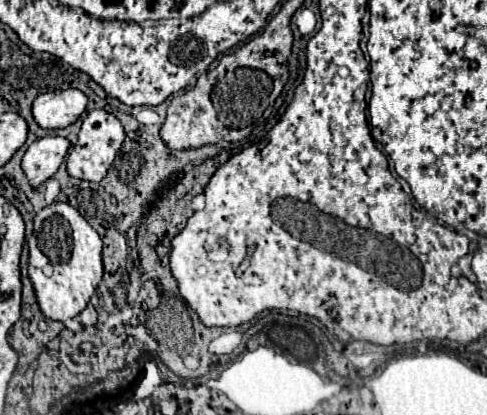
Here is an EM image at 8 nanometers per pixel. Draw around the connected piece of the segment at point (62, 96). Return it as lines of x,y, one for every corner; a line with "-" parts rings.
61,90
39,94
33,102
33,118
45,128
65,128
73,124
87,106
87,96
81,90

